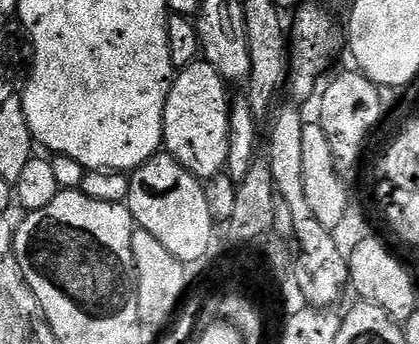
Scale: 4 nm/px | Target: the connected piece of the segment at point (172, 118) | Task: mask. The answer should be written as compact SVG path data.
M203 58L178 69L171 81L163 115L163 142L170 155L200 178L218 176L227 166L231 110L226 87L223 76Z

